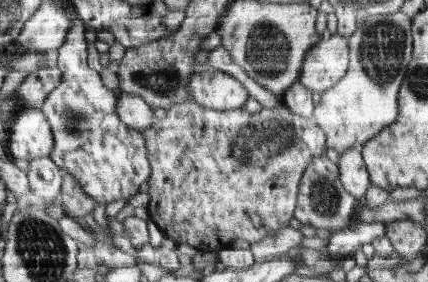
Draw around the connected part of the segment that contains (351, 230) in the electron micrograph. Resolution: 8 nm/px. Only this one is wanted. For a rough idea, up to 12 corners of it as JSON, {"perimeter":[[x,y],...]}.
{"perimeter":[[384,222],[352,223],[330,235],[325,252],[352,257],[386,236]]}

